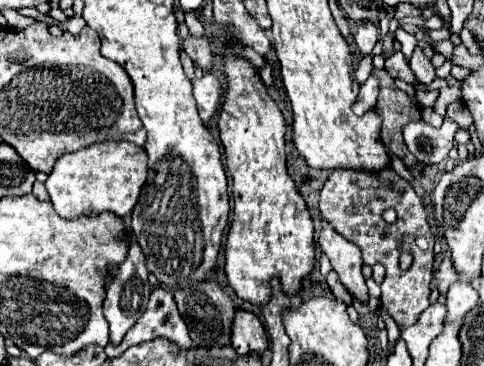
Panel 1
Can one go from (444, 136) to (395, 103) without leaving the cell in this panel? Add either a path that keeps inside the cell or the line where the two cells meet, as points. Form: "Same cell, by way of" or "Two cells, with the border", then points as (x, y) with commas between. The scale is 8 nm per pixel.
Two cells, with the border (417, 162), (416, 157), (413, 157), (413, 154), (405, 145), (402, 130), (406, 124), (421, 119)

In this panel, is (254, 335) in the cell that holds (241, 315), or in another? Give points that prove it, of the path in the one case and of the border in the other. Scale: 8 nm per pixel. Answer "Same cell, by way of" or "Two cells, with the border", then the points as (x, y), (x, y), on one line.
Same cell, by way of (247, 327)

